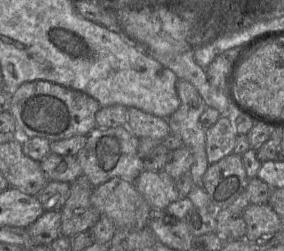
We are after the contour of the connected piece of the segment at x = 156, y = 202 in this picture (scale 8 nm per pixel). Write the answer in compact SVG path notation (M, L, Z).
M143 170L134 184L153 210L166 210L171 203L181 198L175 180L163 171Z

